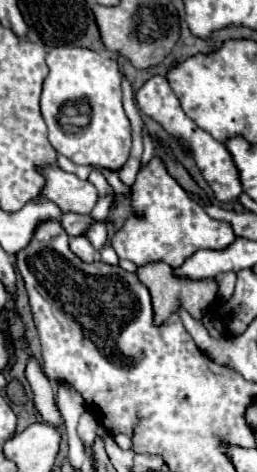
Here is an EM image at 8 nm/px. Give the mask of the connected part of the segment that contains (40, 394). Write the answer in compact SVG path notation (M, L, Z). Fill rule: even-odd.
M23 335L21 341L25 341L25 353L27 353L27 367L25 367L25 377L31 385L31 391L33 391L33 403L35 403L35 409L37 413L41 415L43 421L47 421L49 425L55 425L55 427L61 427L63 425L63 417L57 409L57 401L55 401L55 391L53 391L53 385L49 383L47 375L41 371L41 365L39 361L35 359L31 347L27 345L27 337Z

